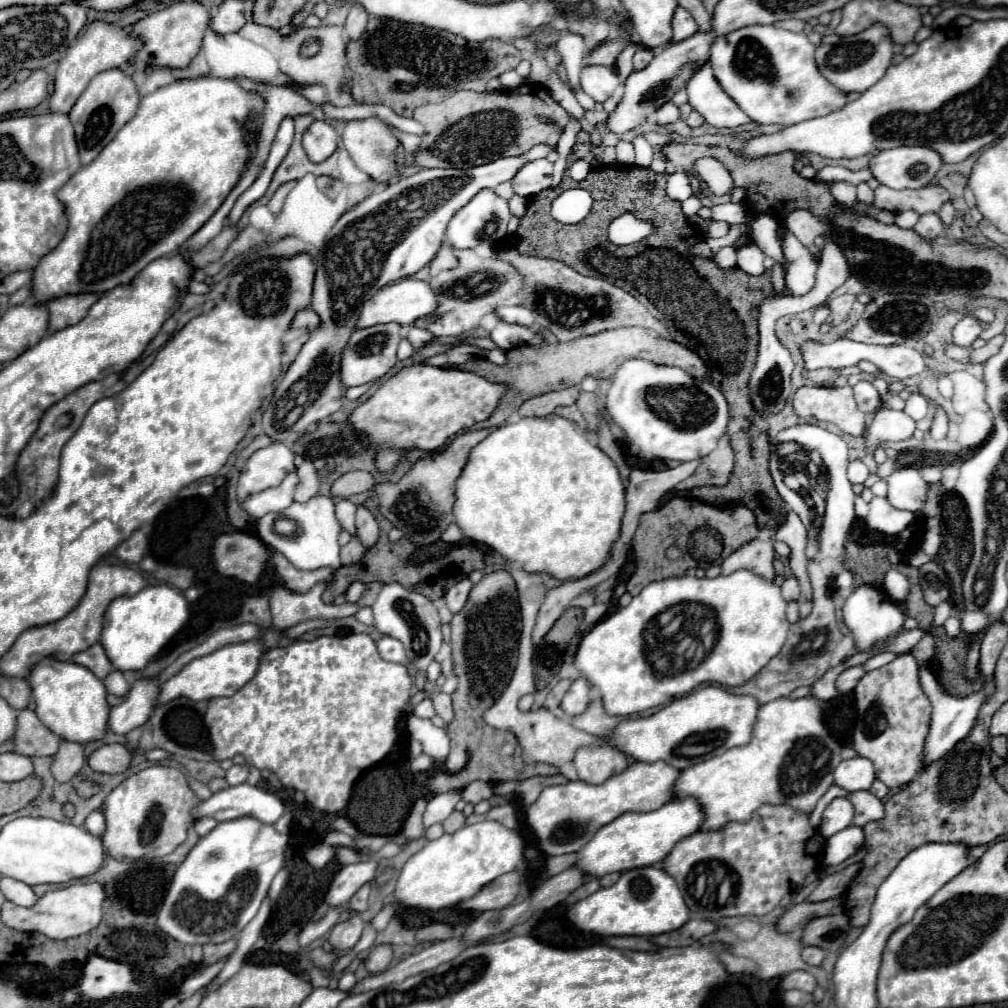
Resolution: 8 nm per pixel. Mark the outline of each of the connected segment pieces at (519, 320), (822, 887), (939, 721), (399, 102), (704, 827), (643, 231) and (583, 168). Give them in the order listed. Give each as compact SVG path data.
M499 307L495 313L507 321L507 323L517 323L517 325L533 325L535 315L527 307Z
M855 863L855 865L845 867L845 869L839 871L839 873L831 873L831 875L827 875L827 877L823 877L821 883L815 887L815 891L807 897L807 901L817 903L817 901L829 901L829 899L839 897L839 895L847 889L847 885L851 883L851 879L857 875L859 867L861 867L861 865Z
M921 667L919 673L921 673L921 685L923 685L923 689L925 689L925 693L929 695L931 705L933 705L931 729L929 729L927 743L925 743L925 763L931 763L931 761L941 759L957 741L961 741L961 739L971 731L971 727L975 725L979 707L981 707L981 703L993 693L995 683L991 681L989 685L985 685L985 689L981 689L981 691L977 691L977 693L971 693L969 697L951 697L951 695L945 693L945 689L939 685L937 677L935 677L927 667Z
M371 19L363 37L347 45L355 103L381 103L403 117L411 117L417 107L445 101L461 89L485 91L491 77L515 69L521 59L513 43L487 39L475 47L447 31L383 19Z
M781 697L761 705L751 741L683 769L673 785L671 799L695 797L703 813L699 831L719 831L729 823L747 823L761 805L791 805L803 815L811 813L833 785L833 771L841 761L841 745L827 733L821 715L821 703L813 697Z
M633 211L623 213L609 225L609 241L615 245L631 245L647 239L653 231L653 223L645 217L639 217Z
M581 159L581 161L575 161L575 163L569 167L569 175L571 175L571 179L581 181L581 179L587 177L589 169L591 169L591 167L589 167L589 161L587 161L587 159Z

